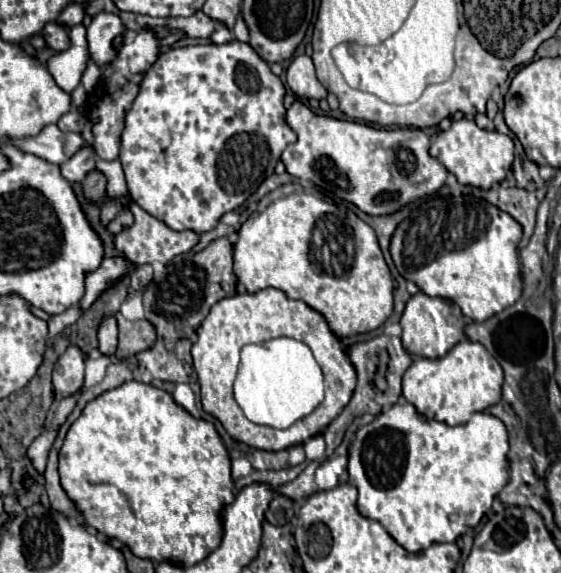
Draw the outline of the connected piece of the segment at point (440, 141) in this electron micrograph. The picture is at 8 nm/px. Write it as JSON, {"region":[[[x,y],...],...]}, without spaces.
{"region":[[[458,119],[452,121],[450,129],[436,135],[430,147],[430,155],[436,157],[450,173],[454,173],[458,183],[490,189],[494,183],[500,183],[508,175],[514,161],[514,141],[498,131],[480,129],[474,121]]]}

